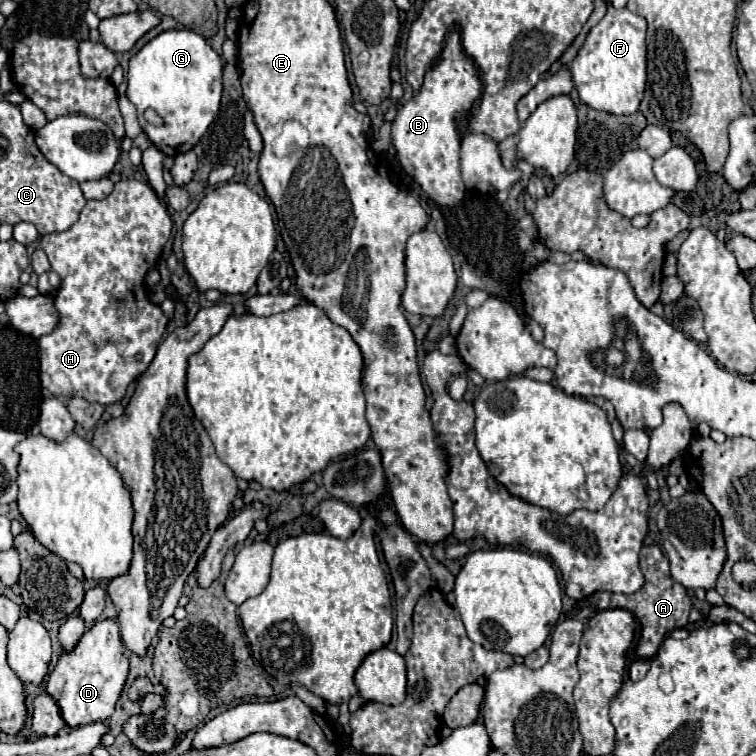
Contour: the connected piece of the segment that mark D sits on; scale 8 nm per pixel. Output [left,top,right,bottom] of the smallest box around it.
[47,621,129,729]

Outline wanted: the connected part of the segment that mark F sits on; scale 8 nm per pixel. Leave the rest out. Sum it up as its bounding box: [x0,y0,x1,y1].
[571,6,647,115]

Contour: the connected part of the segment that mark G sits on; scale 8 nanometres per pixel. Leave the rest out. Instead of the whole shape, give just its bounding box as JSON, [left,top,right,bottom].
[127,31,223,155]

